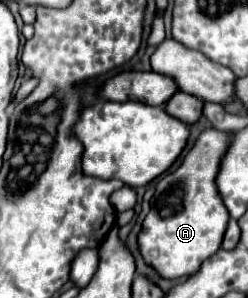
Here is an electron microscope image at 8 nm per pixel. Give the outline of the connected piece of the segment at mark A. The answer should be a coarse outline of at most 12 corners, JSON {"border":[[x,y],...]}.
{"border":[[204,130],[156,184],[138,250],[164,280],[196,274],[230,216],[214,178],[230,138]]}

